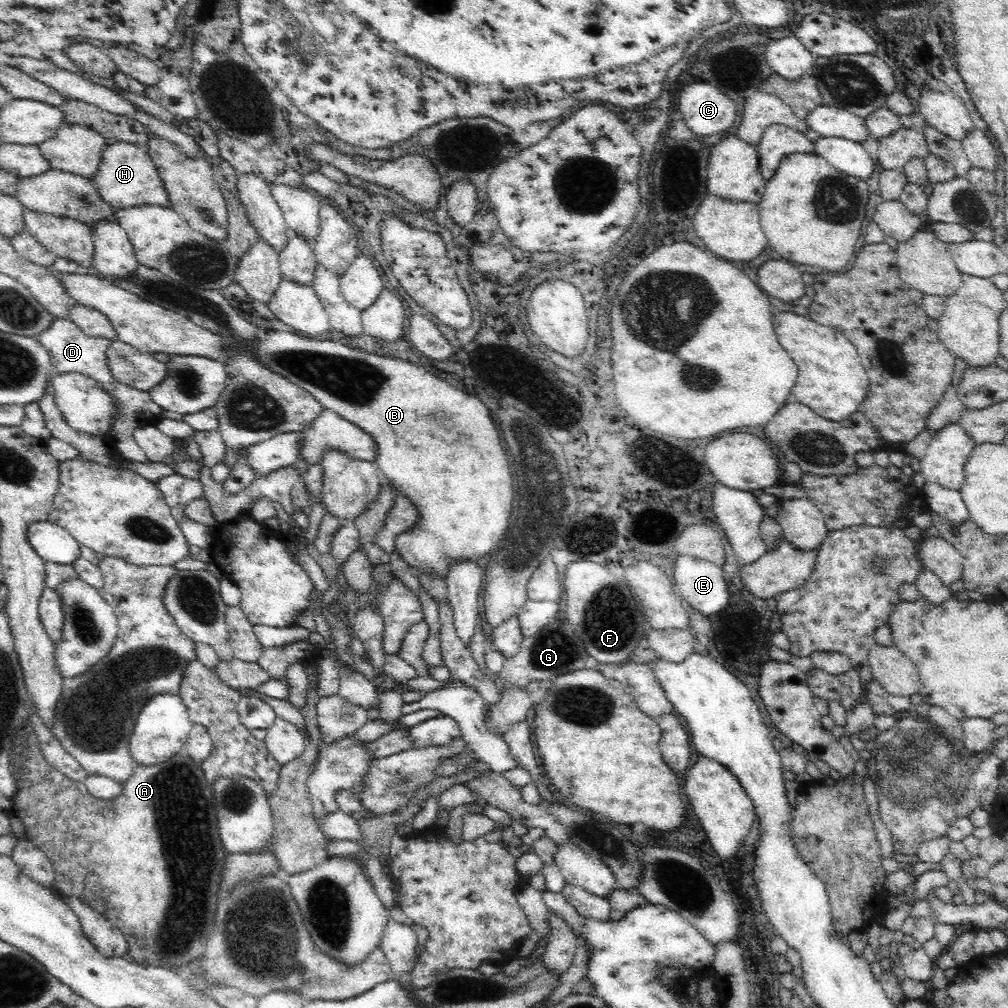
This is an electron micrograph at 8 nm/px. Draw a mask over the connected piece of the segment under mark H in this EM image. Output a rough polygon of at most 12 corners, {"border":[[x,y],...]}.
{"border":[[108,142],[91,181],[116,210],[171,208],[147,149]]}

